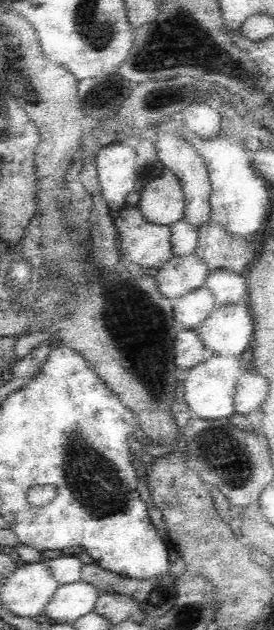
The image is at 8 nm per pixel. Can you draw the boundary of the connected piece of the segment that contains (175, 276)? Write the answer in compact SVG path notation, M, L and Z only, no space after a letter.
M185 254L166 261L158 268L155 280L163 297L174 302L185 293L203 286L209 274L207 264L199 256Z

